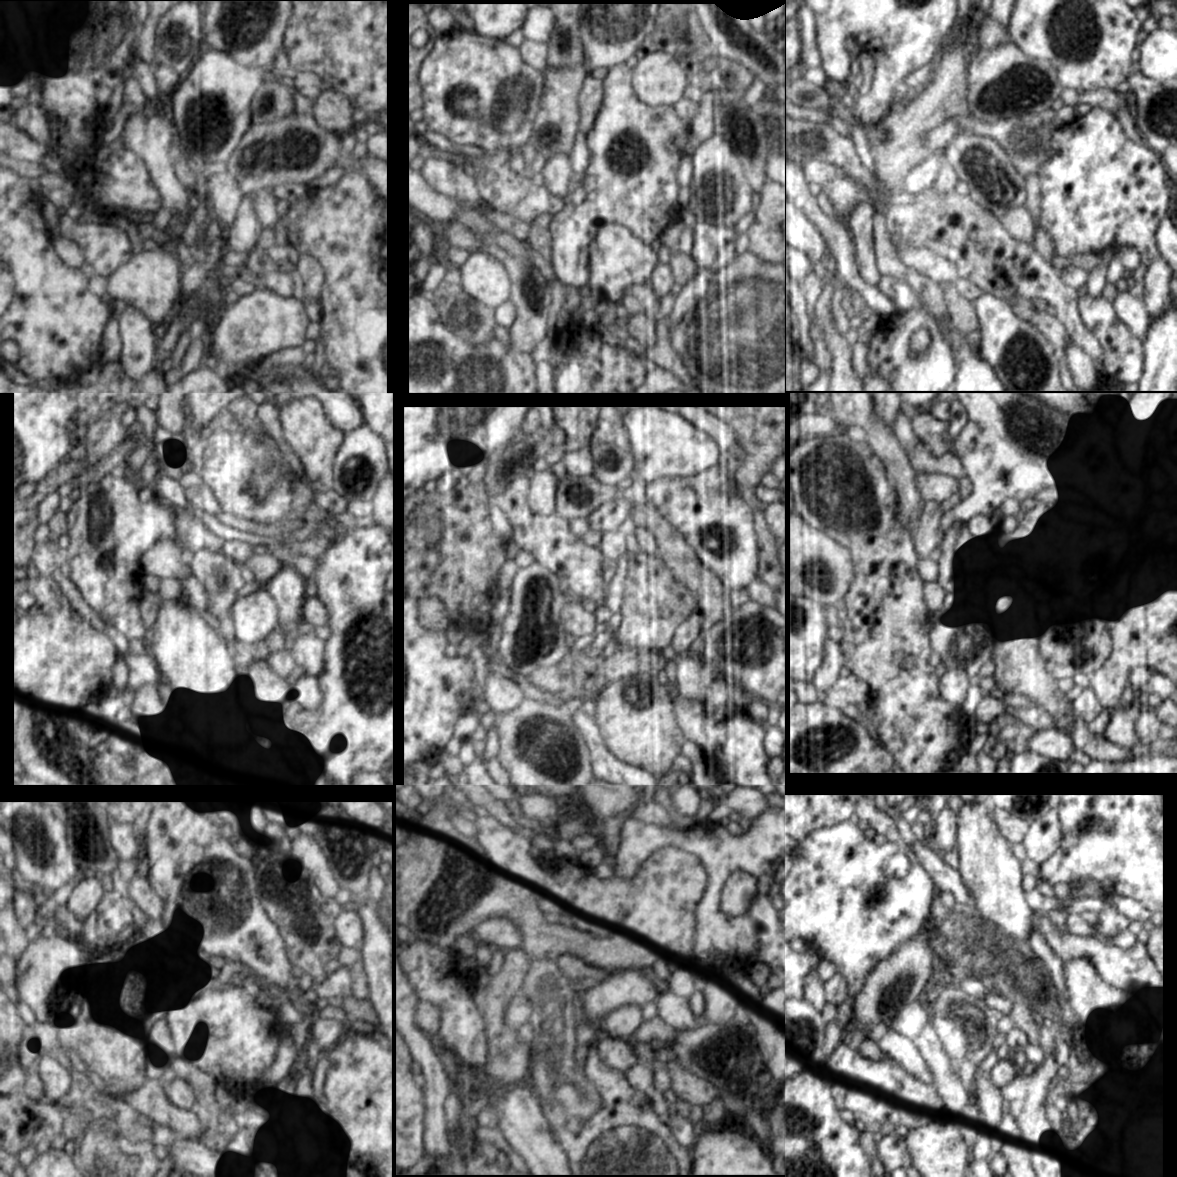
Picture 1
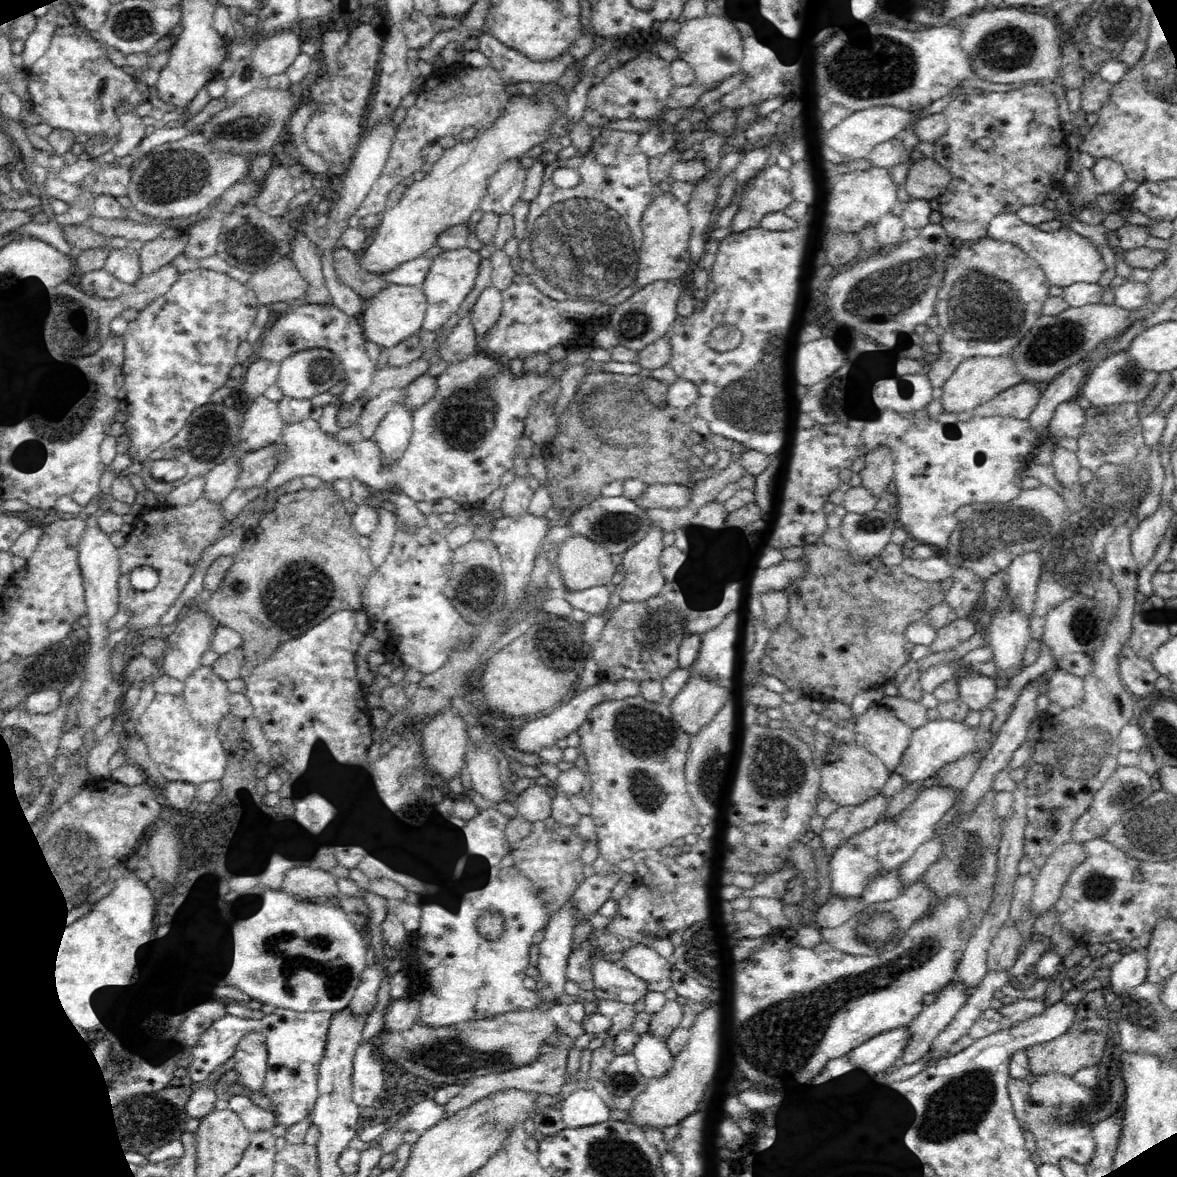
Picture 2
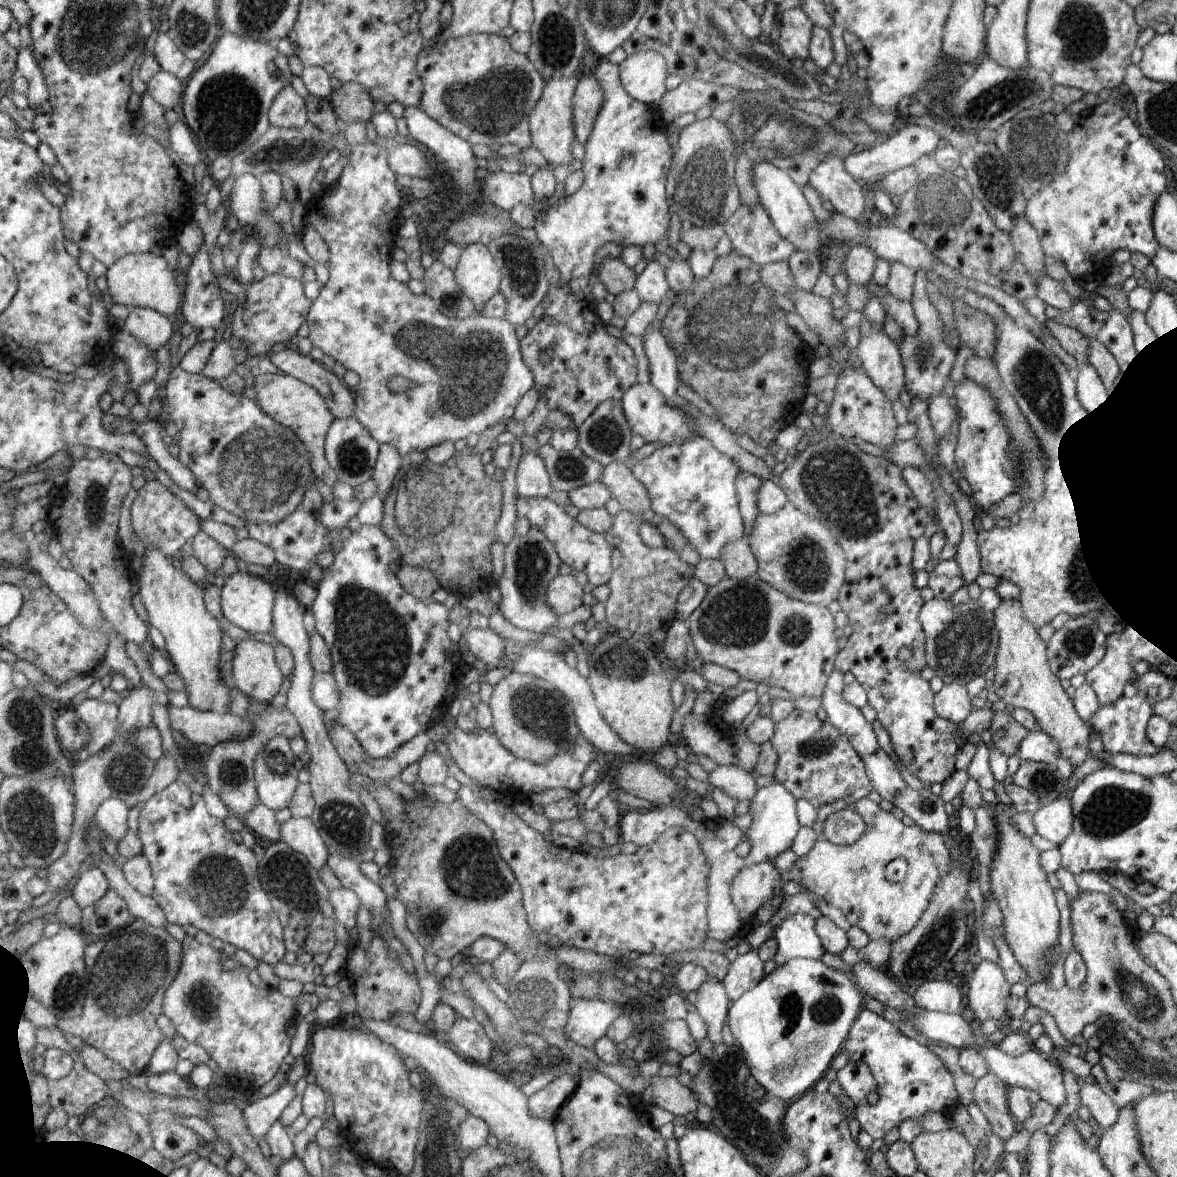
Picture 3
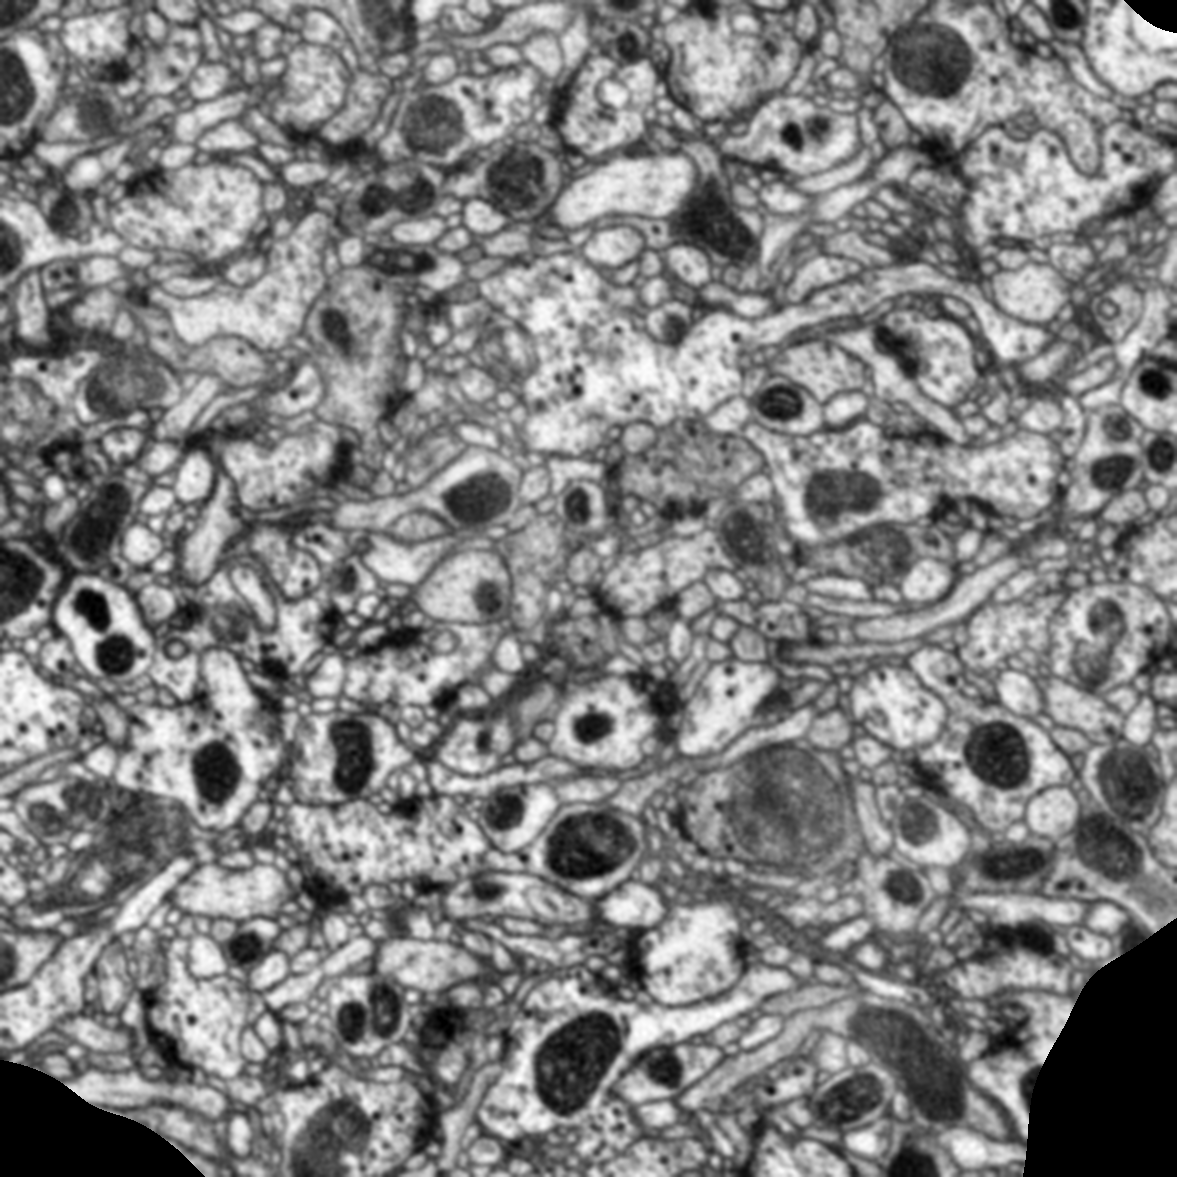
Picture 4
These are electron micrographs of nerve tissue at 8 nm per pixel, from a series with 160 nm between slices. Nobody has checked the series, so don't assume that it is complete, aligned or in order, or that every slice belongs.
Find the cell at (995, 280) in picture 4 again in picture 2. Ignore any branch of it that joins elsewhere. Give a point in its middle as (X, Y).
(711, 44)

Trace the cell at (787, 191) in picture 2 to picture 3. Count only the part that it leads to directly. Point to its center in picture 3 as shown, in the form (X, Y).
(275, 308)

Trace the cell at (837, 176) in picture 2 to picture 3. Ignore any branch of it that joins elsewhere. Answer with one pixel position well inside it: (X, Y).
(468, 375)

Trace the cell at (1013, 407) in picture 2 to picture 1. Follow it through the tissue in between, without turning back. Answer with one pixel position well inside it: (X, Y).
(591, 94)

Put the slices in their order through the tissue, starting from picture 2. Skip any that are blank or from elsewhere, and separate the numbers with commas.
2, 3, 1, 4

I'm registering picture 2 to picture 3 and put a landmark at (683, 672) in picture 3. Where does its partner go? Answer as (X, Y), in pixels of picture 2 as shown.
(569, 711)

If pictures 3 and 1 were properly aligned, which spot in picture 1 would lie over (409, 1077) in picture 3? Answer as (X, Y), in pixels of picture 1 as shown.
(414, 1071)

